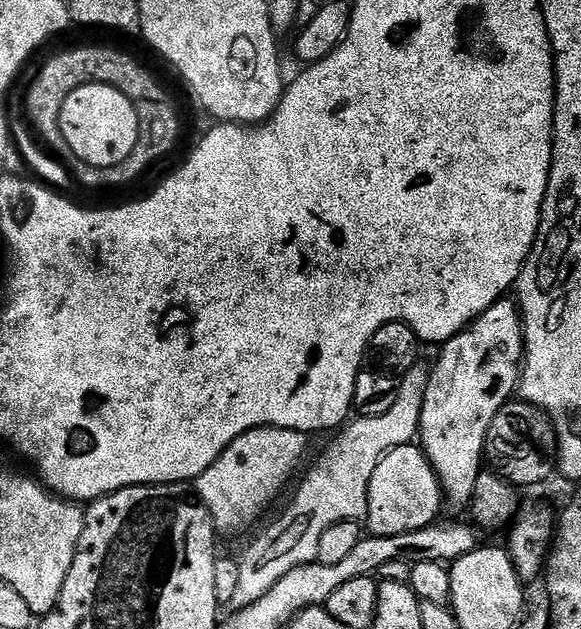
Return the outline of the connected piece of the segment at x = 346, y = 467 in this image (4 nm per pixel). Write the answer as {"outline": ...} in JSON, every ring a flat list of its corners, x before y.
{"outline":[[417,363,414,367,410,367,410,371,399,378,398,403,394,403,394,407,390,407,390,411,386,411,386,415,357,416,355,418,356,425,349,424,347,426,348,433,341,432,339,434,339,436,341,435,340,441,334,442,332,449,325,451,324,458,313,467,308,481,301,483,300,497,293,499,292,506,284,513,284,518,274,522,265,531,264,537,258,538,245,551,238,571,238,591,231,604,233,610,245,609,253,605,255,601,260,601,266,595,266,591,270,591,270,587,274,587,274,583,278,583,282,579,282,575,286,575,288,571,294,571,299,565,313,564,318,555,318,539,322,539,326,527,334,527,334,523,343,521,360,521,367,518,368,492,370,491,370,479,374,475,374,467,378,467,378,463,390,451,403,445,413,444,417,440,420,412,426,395,429,372,429,366,427,364,424,366,424,363]]}

